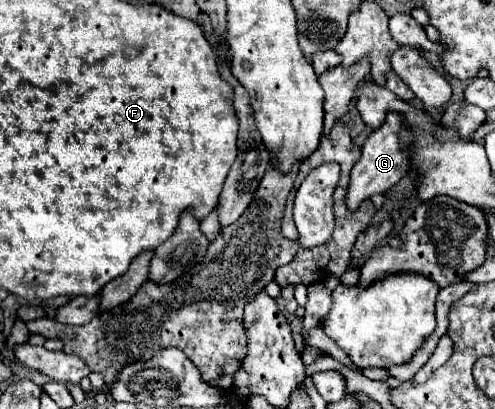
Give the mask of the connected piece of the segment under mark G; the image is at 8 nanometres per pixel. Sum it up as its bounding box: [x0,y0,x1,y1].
[345,113,409,211]

